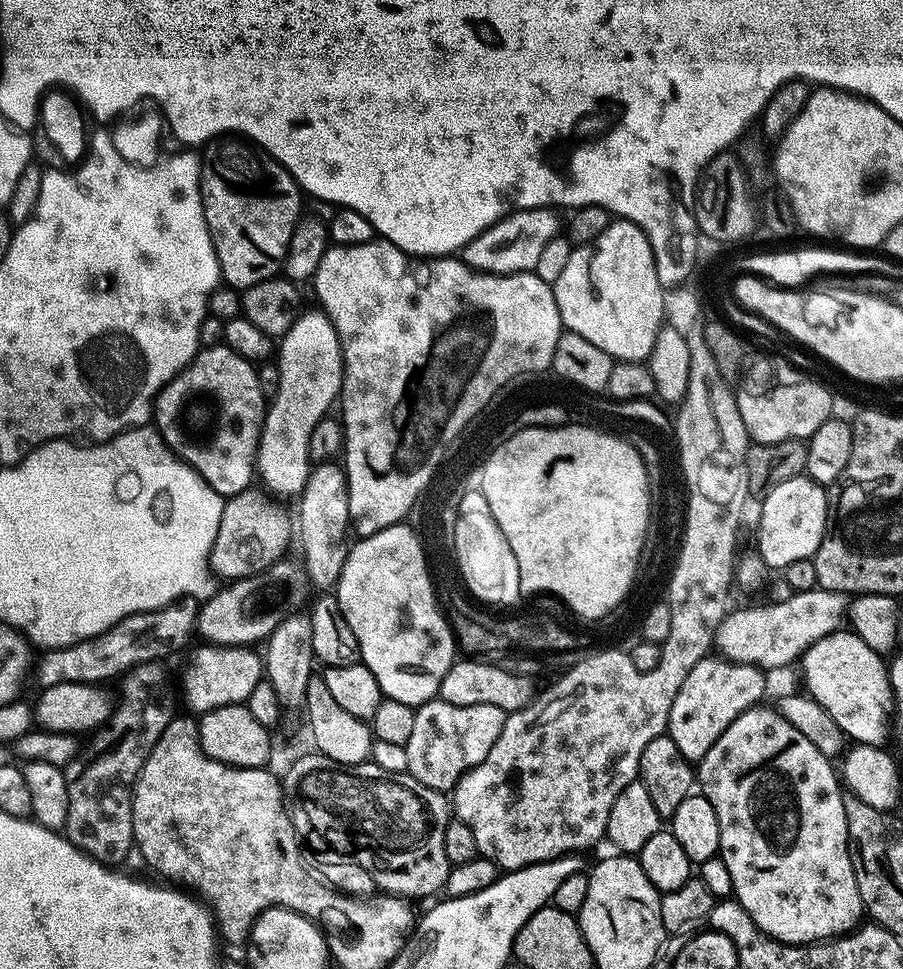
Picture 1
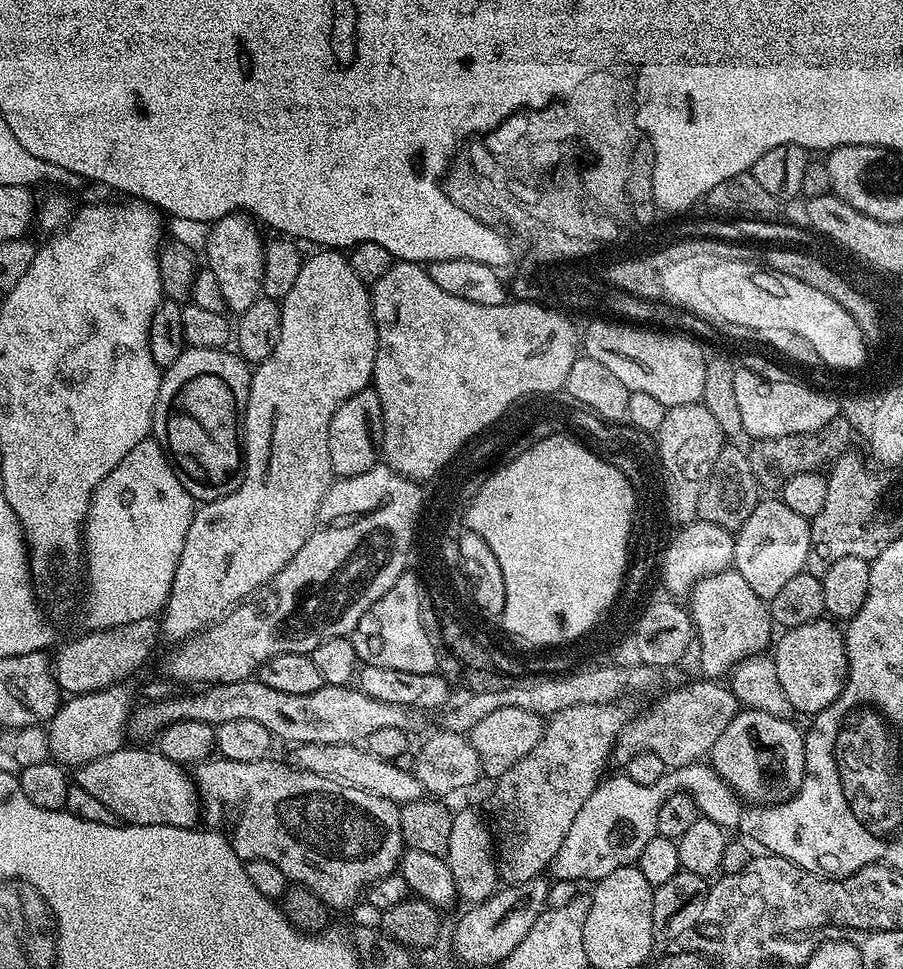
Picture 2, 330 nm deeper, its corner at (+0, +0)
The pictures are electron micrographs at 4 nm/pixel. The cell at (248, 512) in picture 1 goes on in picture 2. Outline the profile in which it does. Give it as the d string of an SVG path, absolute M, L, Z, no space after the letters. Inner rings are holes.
M156 616L138 618L138 622L126 622L122 626L85 631L85 636L64 644L56 652L56 660L51 661L52 673L56 675L56 685L64 694L83 694L101 692L104 688L121 685L127 676L132 675L148 658L156 646L156 639L161 639L162 624Z

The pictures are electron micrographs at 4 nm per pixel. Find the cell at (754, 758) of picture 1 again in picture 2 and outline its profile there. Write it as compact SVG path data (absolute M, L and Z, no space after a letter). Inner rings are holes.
M741 710L736 713L734 722L722 730L722 738L714 742L710 753L711 767L724 779L741 801L752 806L767 806L769 804L783 804L791 796L800 791L806 770L806 754L804 753L805 733L792 725L789 718L778 718L774 714L757 712L755 710Z

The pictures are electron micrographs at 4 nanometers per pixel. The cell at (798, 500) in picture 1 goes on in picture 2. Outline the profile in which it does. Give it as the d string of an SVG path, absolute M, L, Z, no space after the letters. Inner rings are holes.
M779 498L761 499L754 514L735 533L736 556L734 570L746 578L750 590L765 602L770 602L794 574L809 567L808 555L812 549L812 525L809 517L795 513Z

